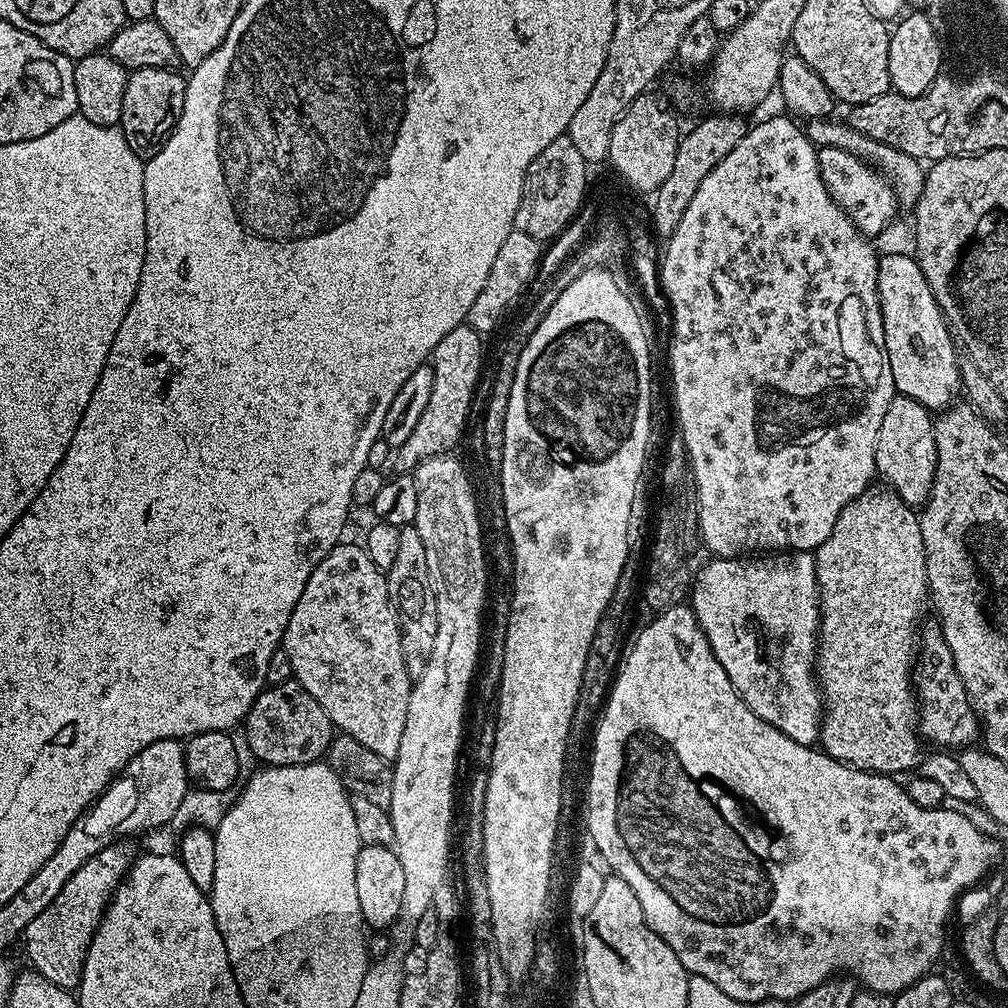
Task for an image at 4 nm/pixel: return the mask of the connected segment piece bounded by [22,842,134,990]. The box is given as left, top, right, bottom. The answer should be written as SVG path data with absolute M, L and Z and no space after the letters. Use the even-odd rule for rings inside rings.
M124 842L112 844L102 849L82 870L74 870L74 878L62 886L62 891L30 926L26 926L22 937L22 945L28 951L31 967L42 974L50 982L60 988L76 990L80 987L82 970L86 962L86 954L90 950L90 942L102 922L105 910L116 893L116 888L132 867L134 852L128 849Z

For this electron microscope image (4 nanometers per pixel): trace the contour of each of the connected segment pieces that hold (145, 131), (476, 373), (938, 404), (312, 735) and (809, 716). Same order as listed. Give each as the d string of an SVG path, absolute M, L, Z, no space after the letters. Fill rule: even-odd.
M137 68L129 71L126 95L122 97L119 129L133 150L147 158L159 152L172 129L176 127L184 105L186 80L172 68Z
M465 322L450 330L450 334L446 334L446 338L442 338L442 342L438 342L438 346L433 350L430 363L434 370L434 390L430 390L430 403L426 405L422 418L418 418L418 426L414 426L414 434L410 434L410 438L406 438L406 442L402 442L402 446L395 449L397 473L411 473L426 458L451 453L452 447L459 442L460 435L464 432L464 423L468 420L468 411L472 408L472 395L476 392L476 383L480 380L480 367L484 364L484 344L480 340L483 340L481 333L475 332Z
M888 252L879 257L878 298L882 310L884 354L894 374L897 393L914 398L914 402L929 410L947 409L962 388L958 350L915 255Z
M295 679L265 687L250 706L242 727L255 759L261 765L273 768L315 764L327 753L334 739L334 729L326 710L322 710Z
M789 550L759 558L712 558L709 561L691 581L690 607L710 642L710 650L714 650L714 658L722 662L722 670L726 670L732 689L762 722L774 726L786 734L786 738L794 738L794 742L815 745L820 739L822 715L822 697L814 671L820 630L815 555Z

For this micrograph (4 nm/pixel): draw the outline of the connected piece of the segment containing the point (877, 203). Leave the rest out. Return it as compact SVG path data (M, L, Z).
M820 148L820 177L834 202L854 222L863 236L876 238L879 232L888 228L888 223L898 213L896 195L892 185L868 161L847 153L844 149Z

